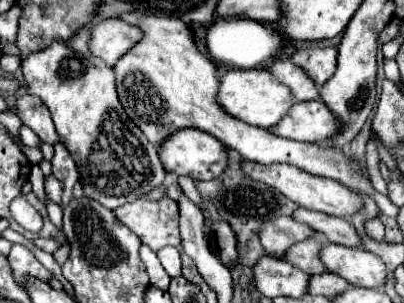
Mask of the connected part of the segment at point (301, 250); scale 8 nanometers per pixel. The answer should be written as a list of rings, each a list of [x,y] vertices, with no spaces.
[[[317,237],[301,241],[301,243],[293,245],[283,259],[291,261],[293,265],[297,265],[299,269],[303,269],[309,275],[327,273],[327,267],[323,265],[323,261],[319,261],[319,249],[323,249],[323,245],[325,243],[321,239],[317,239]]]

